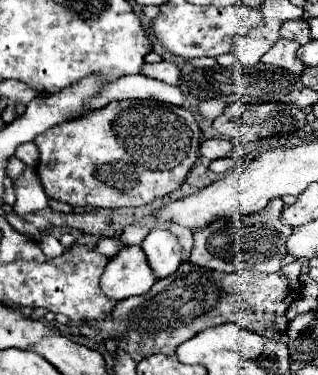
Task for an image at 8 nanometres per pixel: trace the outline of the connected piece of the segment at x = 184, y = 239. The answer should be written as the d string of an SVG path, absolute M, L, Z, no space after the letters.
M170 226L168 230L176 234L180 246L182 246L182 262L188 262L188 258L190 258L190 250L192 250L192 244L194 244L194 240L192 240L192 232L190 232L188 228L182 228L182 226Z

